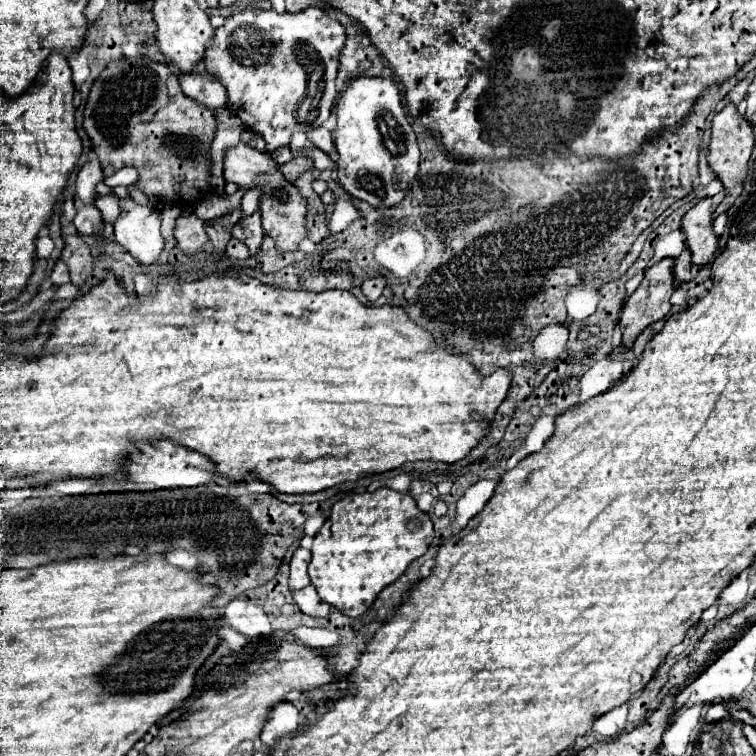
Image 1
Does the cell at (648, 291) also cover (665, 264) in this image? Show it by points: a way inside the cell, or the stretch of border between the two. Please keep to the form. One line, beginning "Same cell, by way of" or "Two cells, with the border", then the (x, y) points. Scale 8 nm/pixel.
Same cell, by way of (666, 287), (666, 276)

